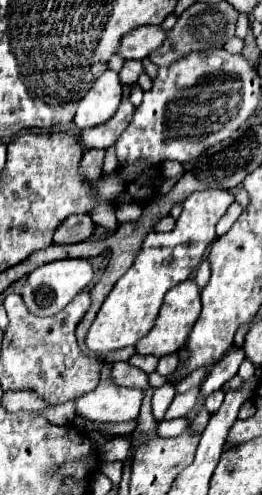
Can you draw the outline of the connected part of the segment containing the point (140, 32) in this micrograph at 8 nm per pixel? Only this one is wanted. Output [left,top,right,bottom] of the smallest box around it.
[118,26,168,60]

